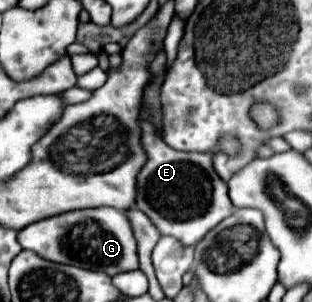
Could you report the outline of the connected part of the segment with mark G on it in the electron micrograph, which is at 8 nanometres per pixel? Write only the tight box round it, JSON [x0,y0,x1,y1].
[18,207,140,277]

